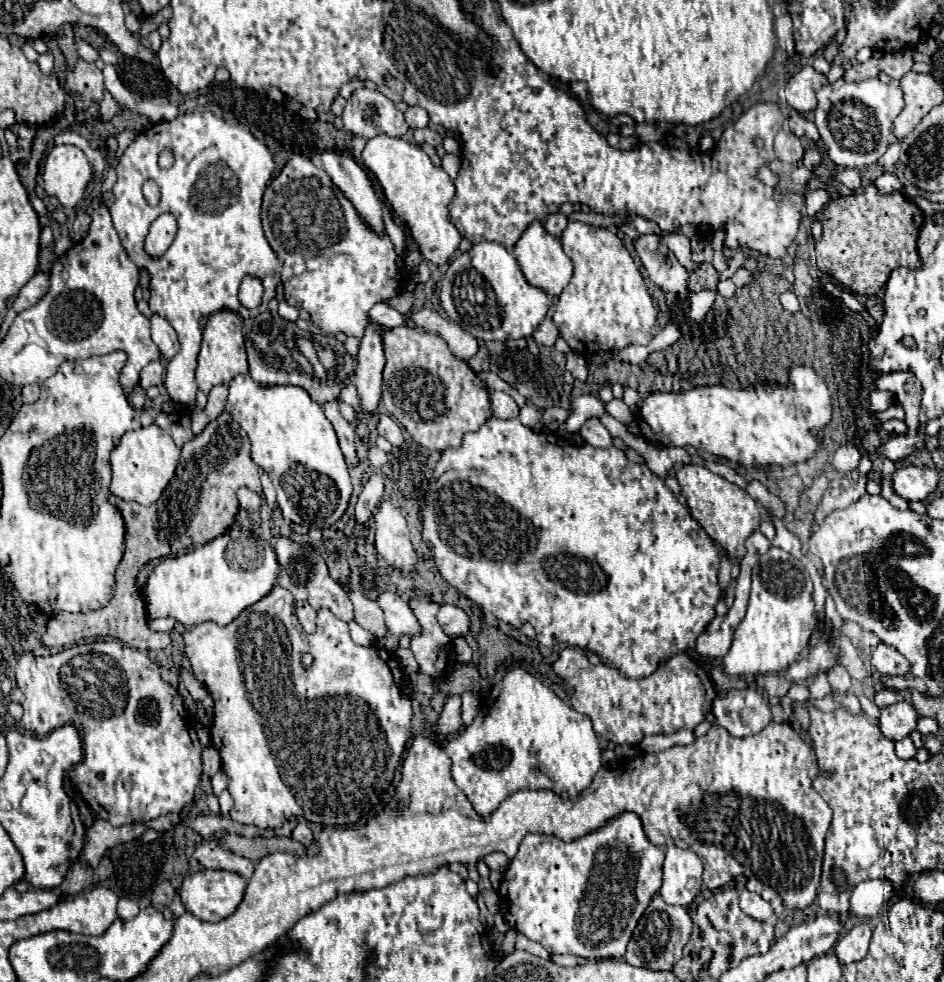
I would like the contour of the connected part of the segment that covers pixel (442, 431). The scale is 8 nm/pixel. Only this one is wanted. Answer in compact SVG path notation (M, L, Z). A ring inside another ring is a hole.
M394 327L384 333L384 383L382 401L388 413L398 419L416 443L430 451L456 449L462 435L478 431L490 417L490 399L484 381L466 365L456 359L446 341L428 331L414 327Z

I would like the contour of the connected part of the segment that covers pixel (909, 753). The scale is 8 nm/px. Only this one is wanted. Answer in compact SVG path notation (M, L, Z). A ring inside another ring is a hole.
M910 737L900 739L898 745L896 745L896 753L898 753L900 759L912 759L912 757L916 755L916 747L914 747L912 739L910 739Z

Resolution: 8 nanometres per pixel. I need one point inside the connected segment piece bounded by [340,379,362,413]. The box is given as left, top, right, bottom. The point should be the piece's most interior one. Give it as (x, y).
(349, 395)

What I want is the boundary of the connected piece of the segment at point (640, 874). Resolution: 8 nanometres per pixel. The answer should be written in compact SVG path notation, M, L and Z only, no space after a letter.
M622 813L602 829L572 843L564 843L554 835L528 833L498 887L500 913L514 931L540 943L548 953L572 953L582 959L620 959L640 915L660 889L662 863L664 849L648 841L634 813Z

